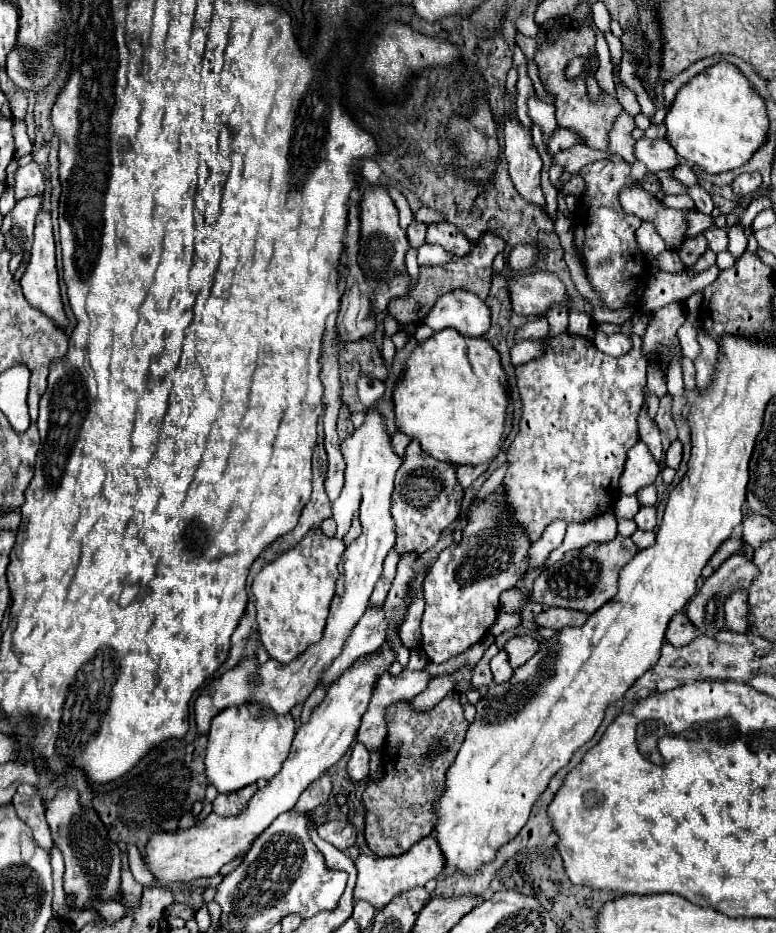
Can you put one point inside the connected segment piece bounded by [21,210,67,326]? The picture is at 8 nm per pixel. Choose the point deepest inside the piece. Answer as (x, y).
(39, 283)

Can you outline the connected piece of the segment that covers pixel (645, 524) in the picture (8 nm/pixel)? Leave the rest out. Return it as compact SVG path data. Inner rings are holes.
M643 506L639 514L633 518L641 530L655 530L657 526L657 508L655 506Z

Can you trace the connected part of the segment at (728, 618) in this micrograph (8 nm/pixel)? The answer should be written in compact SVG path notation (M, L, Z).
M733 592L725 602L725 630L747 632L747 594Z

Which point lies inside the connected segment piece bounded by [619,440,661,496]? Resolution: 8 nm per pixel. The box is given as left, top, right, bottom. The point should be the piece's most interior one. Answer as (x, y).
(641, 469)

